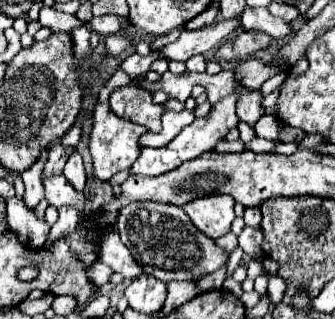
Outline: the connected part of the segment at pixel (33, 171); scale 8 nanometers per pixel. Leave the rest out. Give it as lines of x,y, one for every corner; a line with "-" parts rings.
46,149
46,151
38,157
38,161
21,173
25,187
23,200
26,206
30,208
35,208
44,198
41,173
44,165
46,165
46,159
48,159
48,151
50,151
50,149

